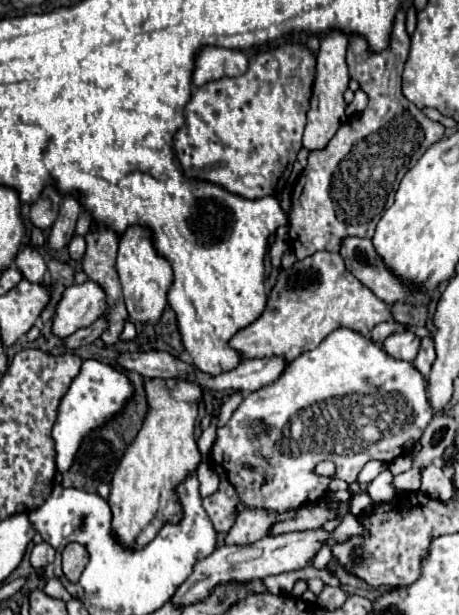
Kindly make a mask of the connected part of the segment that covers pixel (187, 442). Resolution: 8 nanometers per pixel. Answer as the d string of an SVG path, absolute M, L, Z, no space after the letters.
M178 379L164 381L164 387L152 387L148 393L150 411L144 425L126 449L118 471L110 485L108 505L112 509L112 531L116 541L132 551L146 547L166 523L178 523L182 519L182 505L176 487L198 469L200 451L194 439L194 423L198 415L198 401L202 391L190 387L190 383L178 383Z

